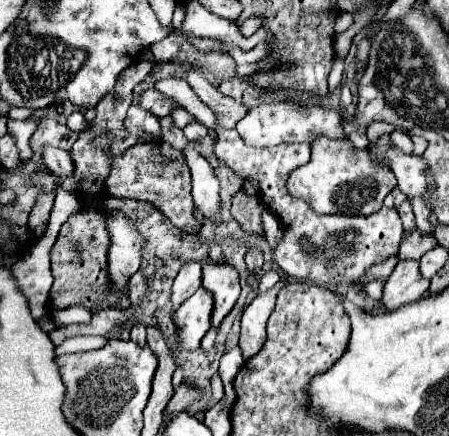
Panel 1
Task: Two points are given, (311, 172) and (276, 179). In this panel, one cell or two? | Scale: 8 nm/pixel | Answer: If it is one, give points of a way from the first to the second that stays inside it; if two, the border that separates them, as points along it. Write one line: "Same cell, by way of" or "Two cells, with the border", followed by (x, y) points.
Two cells, with the border (311, 144), (310, 162), (292, 171), (287, 180), (287, 188), (292, 197), (303, 199), (316, 213), (322, 215), (368, 216), (376, 213), (383, 206)

